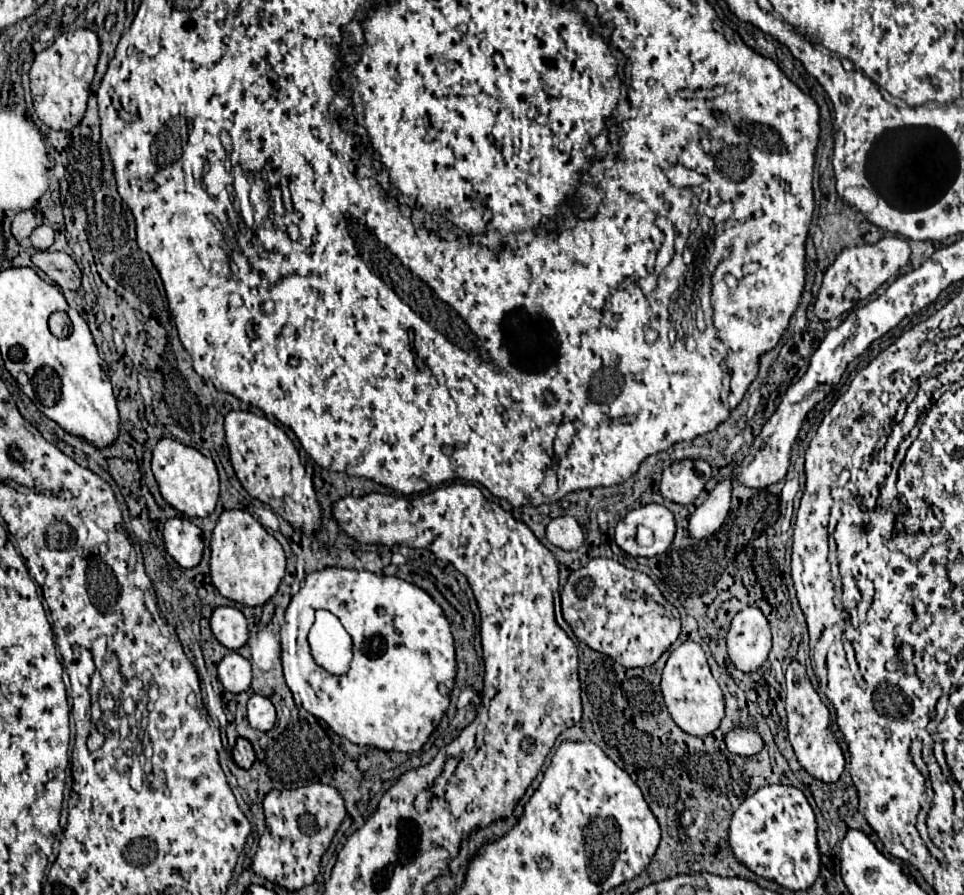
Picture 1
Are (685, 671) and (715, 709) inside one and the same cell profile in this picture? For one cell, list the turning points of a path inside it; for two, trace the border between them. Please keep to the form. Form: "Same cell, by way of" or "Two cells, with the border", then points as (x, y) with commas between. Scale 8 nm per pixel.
Same cell, by way of (700, 692)

